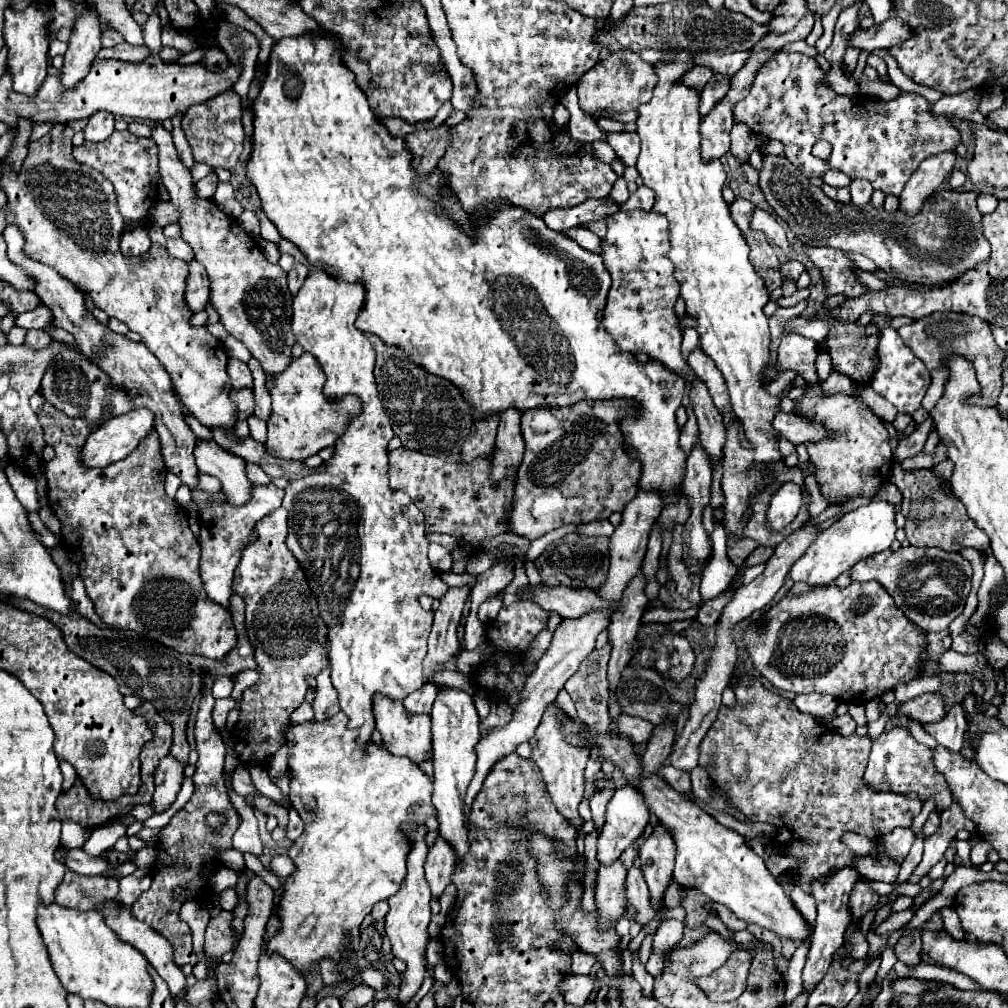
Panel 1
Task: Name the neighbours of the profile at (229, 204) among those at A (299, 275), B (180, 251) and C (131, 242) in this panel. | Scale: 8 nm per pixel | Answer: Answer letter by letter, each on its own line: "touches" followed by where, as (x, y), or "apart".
A: apart
B: apart
C: apart

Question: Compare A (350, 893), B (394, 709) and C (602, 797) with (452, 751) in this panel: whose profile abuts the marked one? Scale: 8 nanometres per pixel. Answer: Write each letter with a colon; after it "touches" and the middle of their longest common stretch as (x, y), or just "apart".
A: touches (431, 798)
B: touches (431, 735)
C: apart

